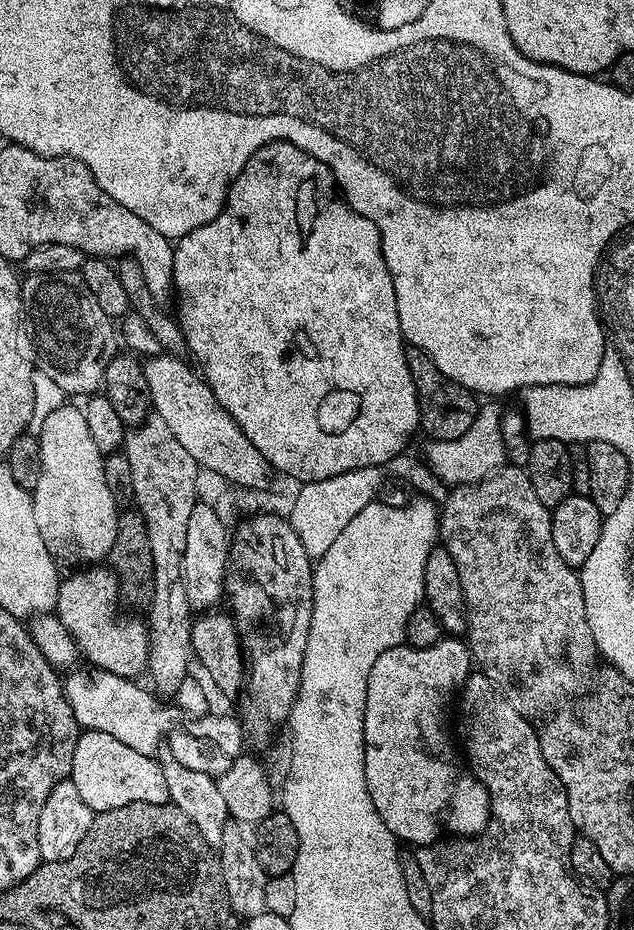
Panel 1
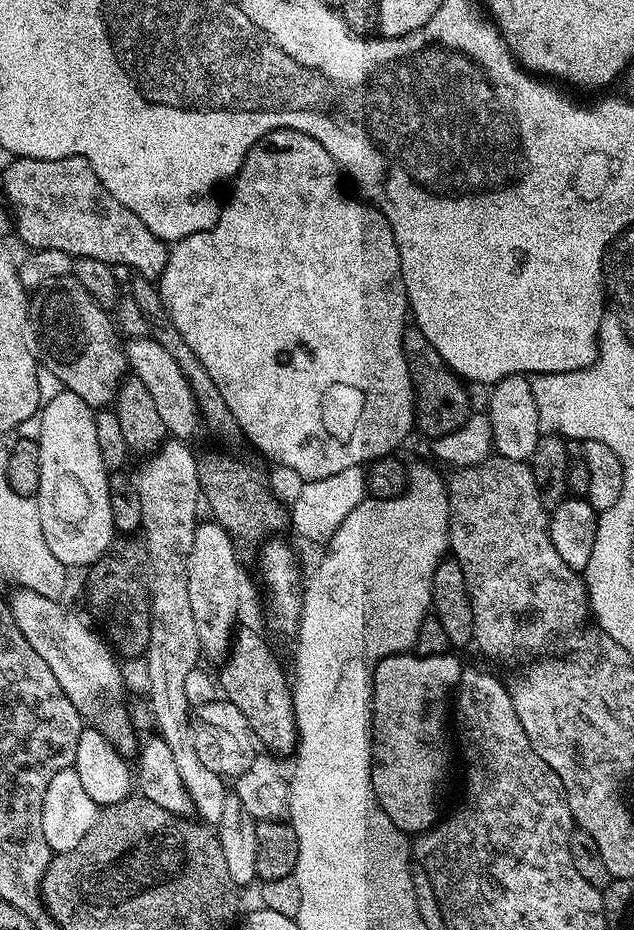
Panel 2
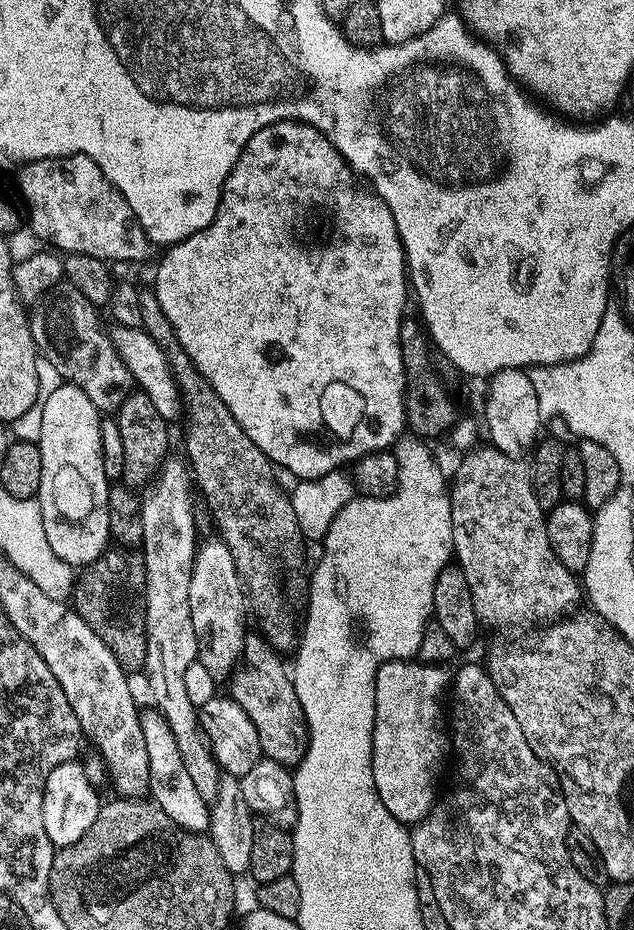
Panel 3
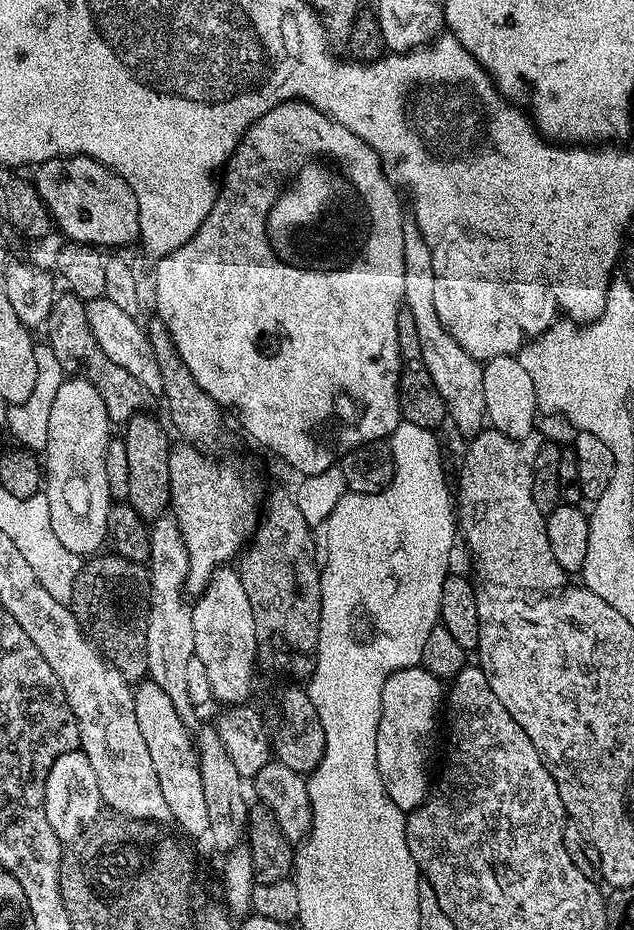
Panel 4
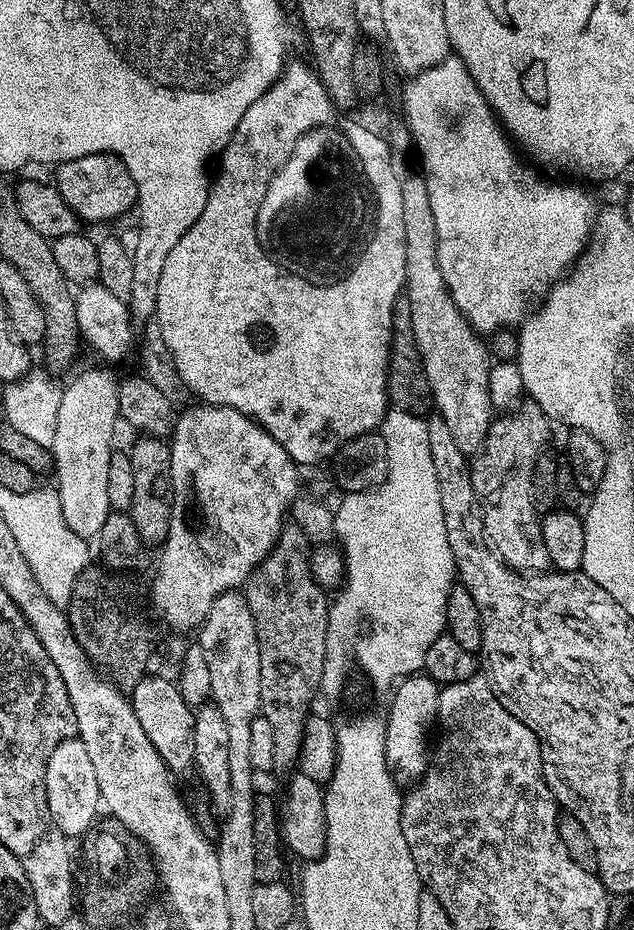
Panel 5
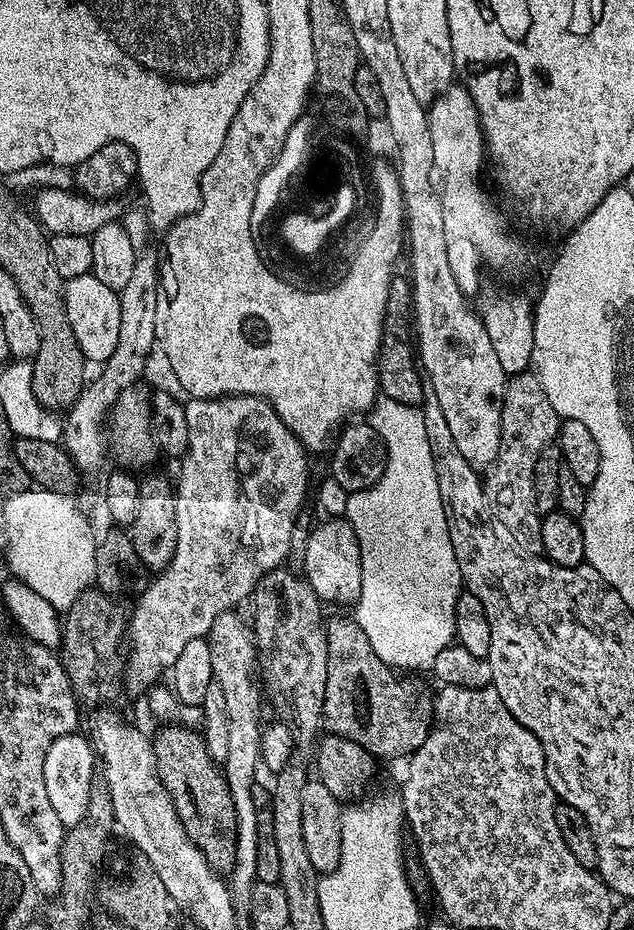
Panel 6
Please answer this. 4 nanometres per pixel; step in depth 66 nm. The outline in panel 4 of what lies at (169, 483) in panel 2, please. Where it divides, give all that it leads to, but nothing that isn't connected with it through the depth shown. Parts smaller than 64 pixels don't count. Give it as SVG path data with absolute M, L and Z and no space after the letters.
M165 514L151 521L150 554L146 561L148 582L150 585L150 603L148 606L148 629L146 630L146 654L148 655L148 676L170 696L178 715L185 722L192 722L197 709L190 702L190 694L186 694L186 666L190 666L190 658L196 655L194 650L194 622L189 601L184 601L186 589L184 583L188 577L188 551L186 542L182 542L180 527L175 515Z

